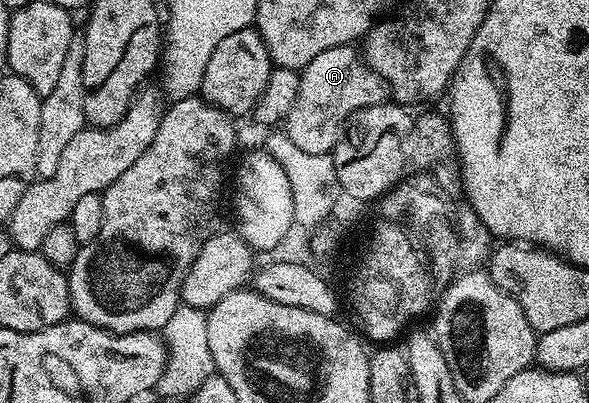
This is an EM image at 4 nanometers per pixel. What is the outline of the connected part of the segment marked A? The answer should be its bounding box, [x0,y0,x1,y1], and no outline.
[285,45,388,154]

